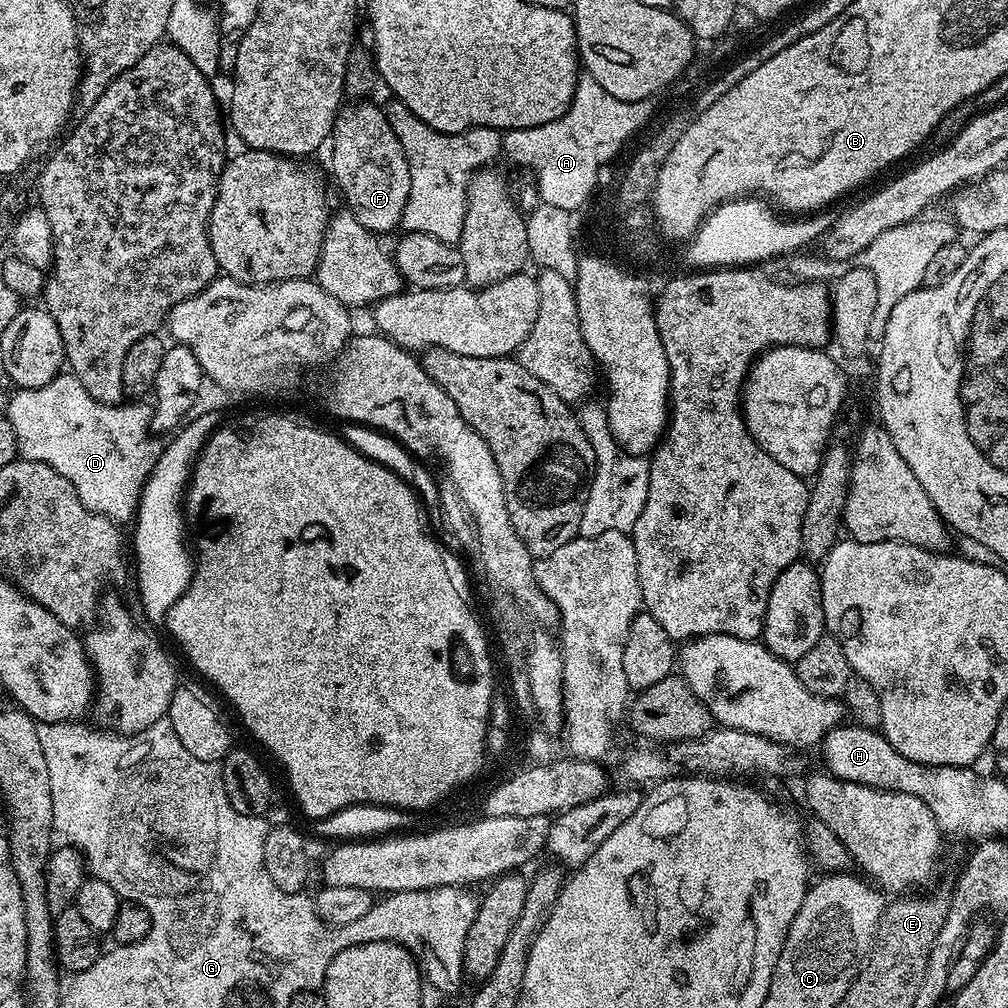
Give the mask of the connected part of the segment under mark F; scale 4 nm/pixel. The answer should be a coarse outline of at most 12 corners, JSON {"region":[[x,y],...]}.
{"region":[[341,107],[332,176],[373,234],[397,231],[410,166],[387,111]]}

